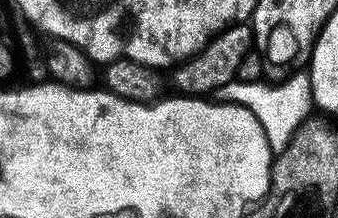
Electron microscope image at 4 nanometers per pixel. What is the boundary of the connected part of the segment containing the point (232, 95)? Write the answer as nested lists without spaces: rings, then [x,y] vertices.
[[[295,70],[290,73],[288,80],[280,84],[267,84],[268,82],[241,82],[235,80],[230,84],[221,86],[217,96],[220,101],[229,104],[245,106],[261,122],[261,130],[265,130],[265,138],[269,138],[272,153],[278,154],[289,146],[293,134],[302,126],[313,112],[311,99],[311,77],[306,71]]]

